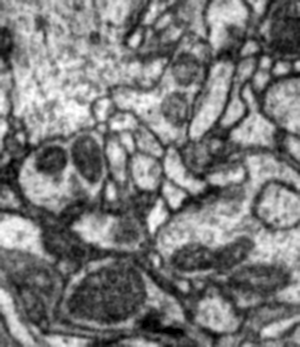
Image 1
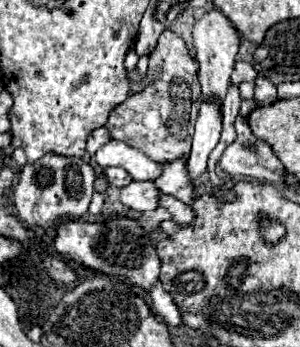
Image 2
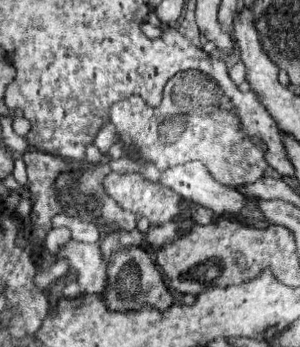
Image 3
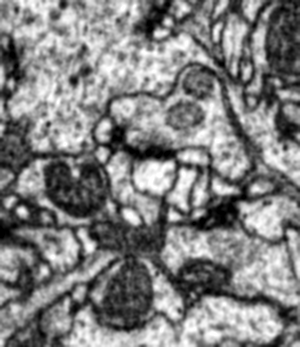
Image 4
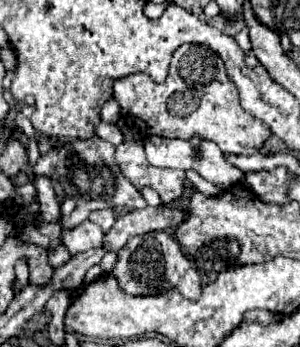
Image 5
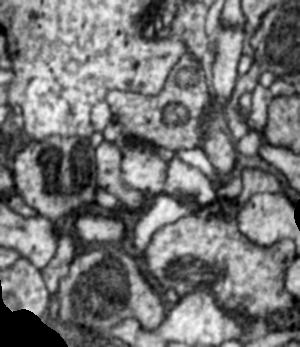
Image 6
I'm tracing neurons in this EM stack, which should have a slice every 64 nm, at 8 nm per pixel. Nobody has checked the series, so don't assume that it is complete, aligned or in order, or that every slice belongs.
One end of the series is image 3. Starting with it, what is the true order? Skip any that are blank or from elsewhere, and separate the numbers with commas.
3, 5, 4, 6, 1, 2

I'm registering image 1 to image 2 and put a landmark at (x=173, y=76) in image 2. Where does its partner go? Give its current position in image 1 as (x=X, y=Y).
(x=180, y=53)

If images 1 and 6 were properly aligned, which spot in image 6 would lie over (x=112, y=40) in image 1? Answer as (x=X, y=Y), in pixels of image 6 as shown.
(x=125, y=35)

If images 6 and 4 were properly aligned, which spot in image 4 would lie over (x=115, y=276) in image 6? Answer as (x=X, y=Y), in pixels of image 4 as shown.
(x=139, y=283)

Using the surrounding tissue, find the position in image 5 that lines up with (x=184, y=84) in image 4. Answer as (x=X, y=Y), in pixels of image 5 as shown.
(x=180, y=65)

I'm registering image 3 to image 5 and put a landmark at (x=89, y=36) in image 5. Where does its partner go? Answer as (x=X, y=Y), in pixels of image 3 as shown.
(x=86, y=53)

